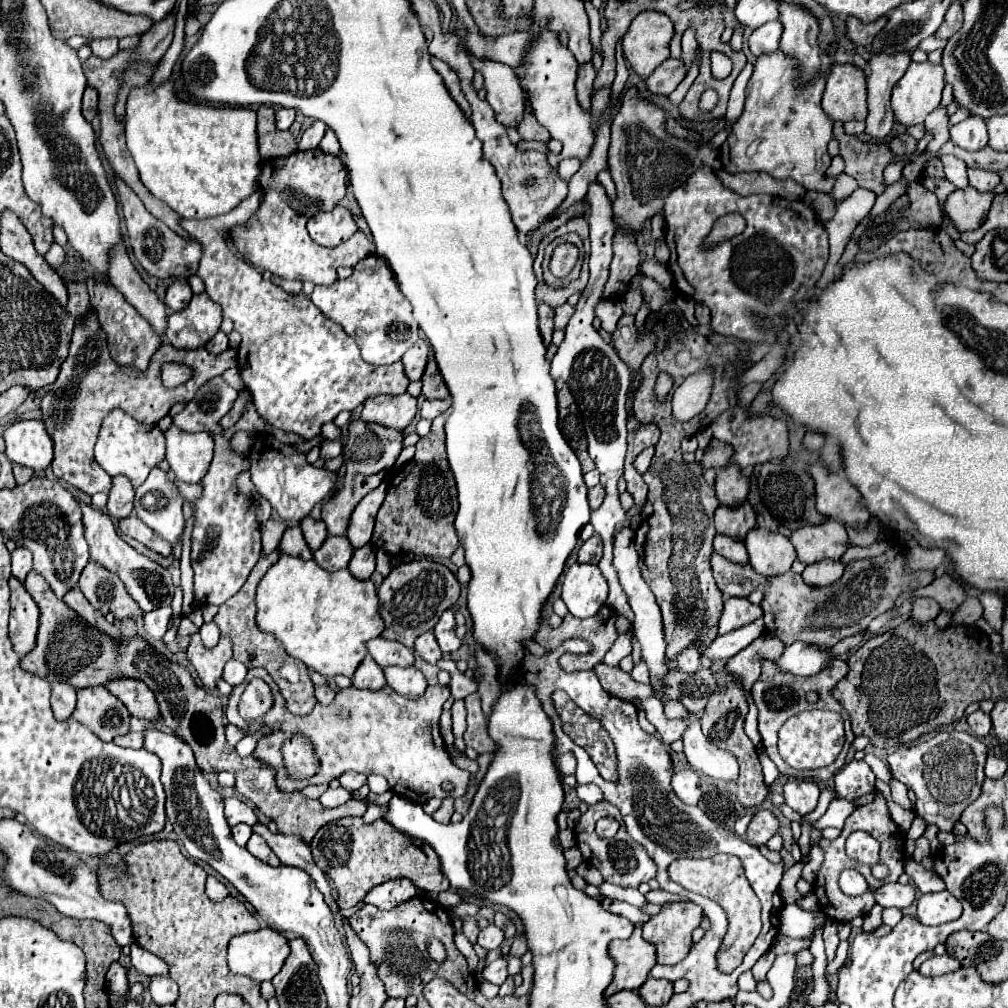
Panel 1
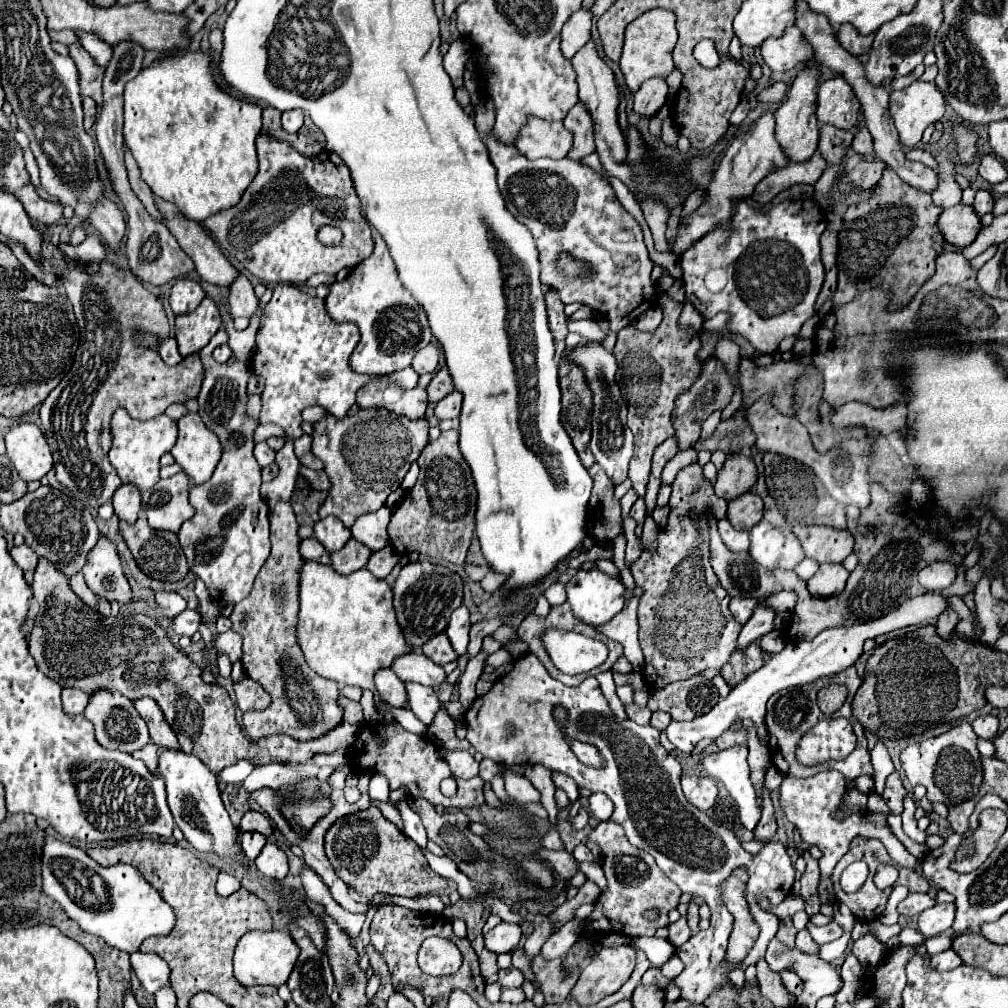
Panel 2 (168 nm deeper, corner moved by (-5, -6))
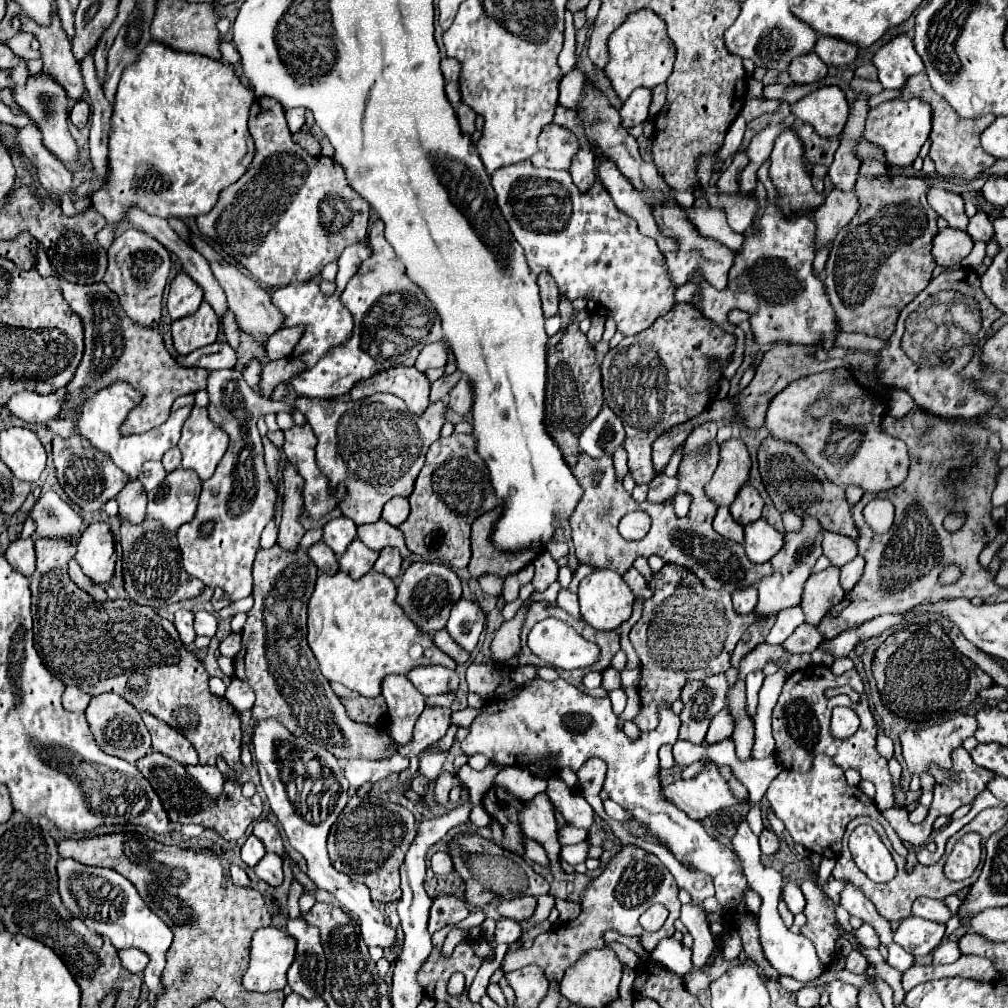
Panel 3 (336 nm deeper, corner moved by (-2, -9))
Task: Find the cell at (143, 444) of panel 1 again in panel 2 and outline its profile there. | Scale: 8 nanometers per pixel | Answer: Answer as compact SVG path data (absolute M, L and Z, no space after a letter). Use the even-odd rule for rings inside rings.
M119 408L112 416L111 434L114 436L112 450L108 454L112 466L116 468L122 482L136 484L140 490L152 488L160 478L160 456L170 452L178 438L178 426L176 420L170 420L168 416L158 416L156 420L138 422L132 419L125 409Z

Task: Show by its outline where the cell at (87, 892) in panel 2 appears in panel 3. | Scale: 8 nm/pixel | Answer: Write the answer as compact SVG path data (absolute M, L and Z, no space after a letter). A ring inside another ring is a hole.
M59 859L57 863L57 877L59 877L59 895L65 903L65 909L73 917L79 917L89 929L97 931L101 937L111 939L115 949L141 949L151 957L149 963L149 983L147 989L161 997L165 993L163 985L163 967L165 967L165 951L173 941L173 931L163 923L161 917L151 913L145 905L133 883L125 879L121 873L103 867L89 867L81 865L75 859Z

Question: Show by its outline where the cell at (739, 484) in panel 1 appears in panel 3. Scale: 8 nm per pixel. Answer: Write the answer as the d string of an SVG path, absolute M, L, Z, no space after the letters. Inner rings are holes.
M729 439L721 445L719 465L713 479L705 485L705 493L715 505L731 505L737 491L749 481L751 459L741 439Z

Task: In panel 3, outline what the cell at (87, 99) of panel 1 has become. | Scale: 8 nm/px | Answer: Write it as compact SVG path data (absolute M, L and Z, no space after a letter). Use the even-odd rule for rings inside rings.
M83 99L77 101L75 107L71 109L69 119L71 119L71 123L73 123L77 129L83 129L83 127L87 125L87 121L89 121L89 105L87 105L87 101L83 101Z

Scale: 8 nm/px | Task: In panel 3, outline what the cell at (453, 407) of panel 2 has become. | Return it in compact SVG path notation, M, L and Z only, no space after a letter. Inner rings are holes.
M461 377L457 387L453 387L453 391L447 397L447 409L455 411L459 415L469 413L469 407L471 407L471 393L469 391L471 391L471 387L469 387L467 379Z

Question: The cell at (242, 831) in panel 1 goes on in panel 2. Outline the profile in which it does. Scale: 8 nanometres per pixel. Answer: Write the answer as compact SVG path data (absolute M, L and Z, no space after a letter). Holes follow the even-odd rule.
M242 832L242 836L240 836L240 846L248 860L256 860L266 842L268 840L258 832Z

